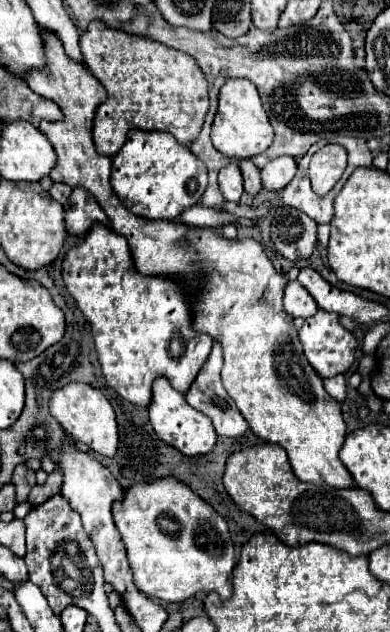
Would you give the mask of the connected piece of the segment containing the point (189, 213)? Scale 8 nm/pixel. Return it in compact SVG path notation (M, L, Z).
M201 204L197 206L189 206L189 210L183 210L181 216L177 216L177 224L189 226L189 228L213 228L219 226L223 222L235 222L237 218L233 218L233 214L227 214L225 210L213 210L213 208L205 208Z

